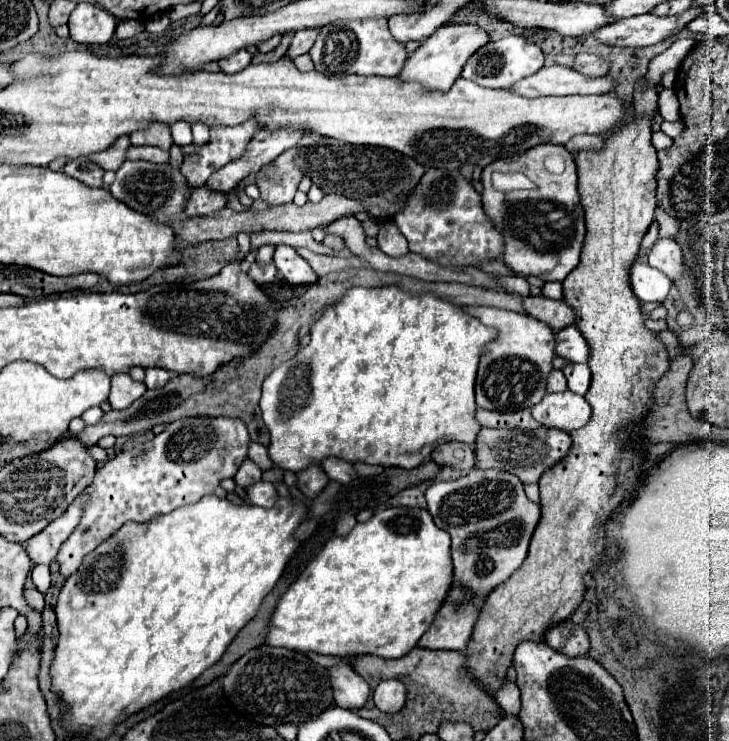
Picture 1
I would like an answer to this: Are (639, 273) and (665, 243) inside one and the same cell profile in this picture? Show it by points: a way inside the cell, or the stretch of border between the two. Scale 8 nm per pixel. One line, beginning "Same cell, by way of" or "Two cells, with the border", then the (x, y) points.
Two cells, with the border (644, 260), (647, 262), (647, 265), (661, 270), (673, 281)

